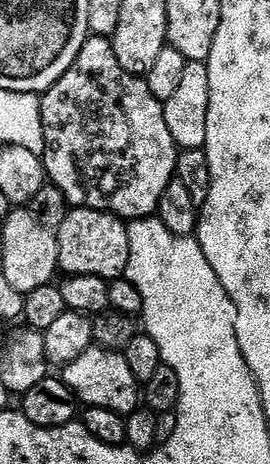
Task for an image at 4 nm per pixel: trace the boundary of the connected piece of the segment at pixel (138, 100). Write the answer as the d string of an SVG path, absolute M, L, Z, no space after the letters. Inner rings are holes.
M88 37L77 60L73 60L73 64L65 72L65 76L61 76L61 80L57 80L57 84L53 84L53 88L49 88L42 94L39 107L41 108L43 139L45 140L45 148L41 155L43 168L50 185L61 188L61 192L67 197L67 201L72 207L88 206L91 210L104 210L110 214L116 214L124 220L150 218L158 211L159 201L165 188L176 177L175 162L179 158L179 150L173 136L169 136L169 124L165 124L163 103L157 100L157 96L153 96L149 84L140 75L131 74L125 68L121 68L110 37Z

